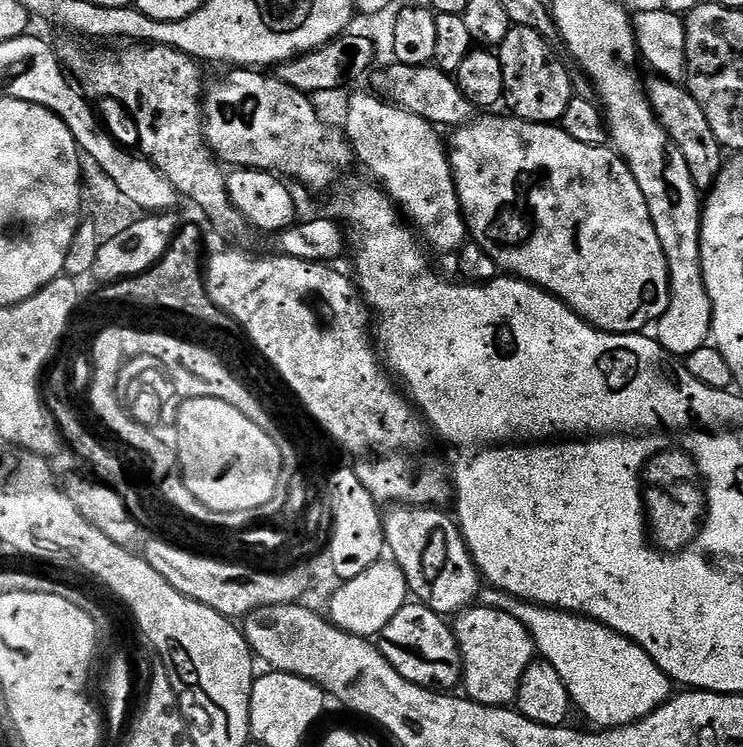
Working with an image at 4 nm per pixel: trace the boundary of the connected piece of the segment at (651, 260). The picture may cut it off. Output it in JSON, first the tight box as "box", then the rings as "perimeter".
{"box":[450,114,672,333],"perimeter":[[[484,114],[479,118],[473,119],[471,122],[455,129],[451,133],[450,138],[450,155],[453,170],[453,180],[456,183],[457,196],[460,199],[461,210],[463,212],[464,221],[467,224],[467,235],[478,245],[486,250],[486,254],[490,254],[490,258],[494,258],[497,269],[501,273],[509,276],[517,276],[519,280],[528,280],[532,284],[537,284],[542,290],[546,290],[550,294],[554,294],[566,306],[570,306],[575,310],[581,318],[593,328],[601,328],[604,332],[638,332],[643,333],[645,330],[651,329],[657,320],[662,318],[662,314],[666,314],[666,306],[670,306],[670,294],[672,293],[672,279],[668,273],[668,263],[666,262],[666,254],[662,254],[662,242],[658,242],[658,230],[654,230],[654,222],[650,218],[650,210],[646,206],[646,198],[642,194],[642,190],[638,186],[638,182],[634,178],[634,174],[628,169],[628,163],[620,156],[619,152],[608,146],[586,146],[586,142],[577,142],[574,138],[570,138],[570,134],[566,134],[564,129],[556,124],[535,124],[529,120],[518,120],[511,114],[503,114],[504,116],[492,116],[496,114]]]}

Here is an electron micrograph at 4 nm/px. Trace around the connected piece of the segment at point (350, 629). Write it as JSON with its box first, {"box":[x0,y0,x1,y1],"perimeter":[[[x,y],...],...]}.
{"box":[326,558,410,639],"perimeter":[[[388,558],[376,561],[374,566],[363,571],[358,578],[343,581],[338,587],[326,609],[329,620],[336,628],[364,639],[377,637],[386,622],[390,622],[390,618],[394,618],[394,614],[398,614],[398,610],[402,610],[410,600],[408,583],[402,570]]]}

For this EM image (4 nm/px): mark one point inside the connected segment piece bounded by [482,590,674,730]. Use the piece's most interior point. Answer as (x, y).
(613, 682)

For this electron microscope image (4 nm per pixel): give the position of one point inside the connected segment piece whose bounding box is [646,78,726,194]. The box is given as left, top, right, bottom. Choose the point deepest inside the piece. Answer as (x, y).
(675, 108)

